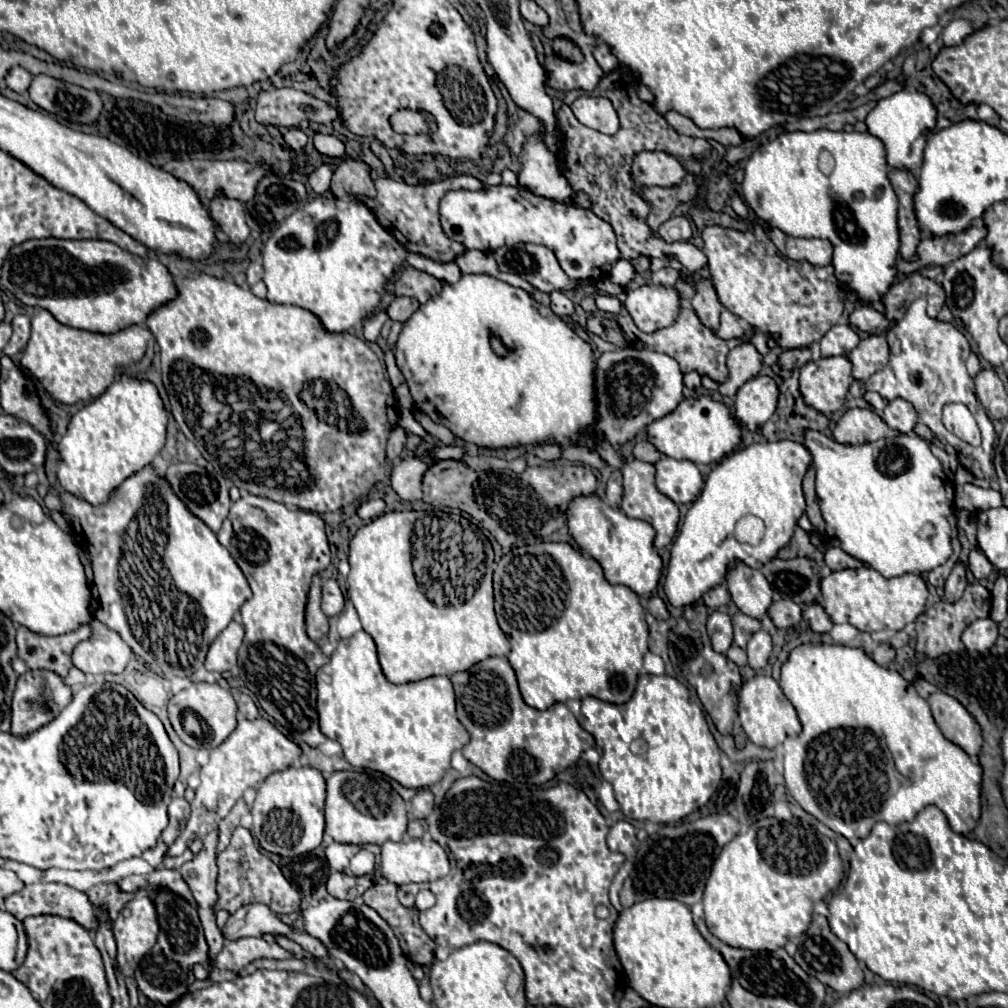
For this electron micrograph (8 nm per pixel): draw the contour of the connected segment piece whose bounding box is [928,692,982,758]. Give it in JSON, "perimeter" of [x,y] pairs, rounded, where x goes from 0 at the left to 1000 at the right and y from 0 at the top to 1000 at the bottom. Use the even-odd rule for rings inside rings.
{"perimeter":[[[937,687],[923,688],[921,698],[935,728],[942,736],[950,738],[958,748],[968,752],[974,742],[974,724],[966,710],[948,692]]]}

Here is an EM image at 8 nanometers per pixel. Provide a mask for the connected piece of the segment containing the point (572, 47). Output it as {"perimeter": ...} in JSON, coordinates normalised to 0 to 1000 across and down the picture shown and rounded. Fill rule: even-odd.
{"perimeter":[[[552,38],[548,42],[548,46],[550,46],[550,52],[560,60],[565,60],[565,62],[577,62],[579,60],[575,48],[571,44],[567,44],[567,40],[563,40],[563,38]]]}

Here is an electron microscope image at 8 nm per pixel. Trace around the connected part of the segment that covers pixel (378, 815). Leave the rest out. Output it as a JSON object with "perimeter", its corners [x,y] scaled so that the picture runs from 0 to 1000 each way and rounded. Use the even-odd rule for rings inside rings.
{"perimeter":[[[329,766],[323,774],[323,827],[341,837],[375,837],[399,833],[403,825],[403,798],[377,766]]]}

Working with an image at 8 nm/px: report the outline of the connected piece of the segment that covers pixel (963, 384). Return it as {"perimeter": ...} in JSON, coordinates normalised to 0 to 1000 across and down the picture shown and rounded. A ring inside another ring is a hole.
{"perimeter":[[[911,296],[903,302],[903,306],[901,306],[899,313],[895,315],[895,319],[885,321],[885,325],[879,329],[879,335],[881,335],[881,341],[883,341],[883,359],[881,359],[879,365],[875,365],[873,369],[865,371],[859,377],[859,387],[871,389],[877,397],[887,397],[887,395],[901,397],[909,405],[913,417],[931,435],[938,435],[938,438],[948,444],[952,460],[960,468],[964,468],[968,474],[978,474],[980,476],[986,470],[984,444],[986,444],[988,429],[986,429],[986,423],[984,423],[980,411],[976,409],[974,401],[968,395],[966,377],[958,369],[958,357],[962,353],[962,341],[956,335],[956,331],[940,319],[933,319],[929,315],[923,315],[919,312],[919,298]],[[931,379],[937,379],[938,387],[944,387],[944,395],[950,391],[950,399],[958,401],[962,405],[962,409],[966,411],[970,423],[972,423],[972,429],[974,429],[974,440],[970,444],[954,438],[952,435],[948,435],[944,429],[940,429],[937,425],[935,409],[929,409],[927,401],[923,401],[923,397],[921,397],[923,391],[929,387]]]}

